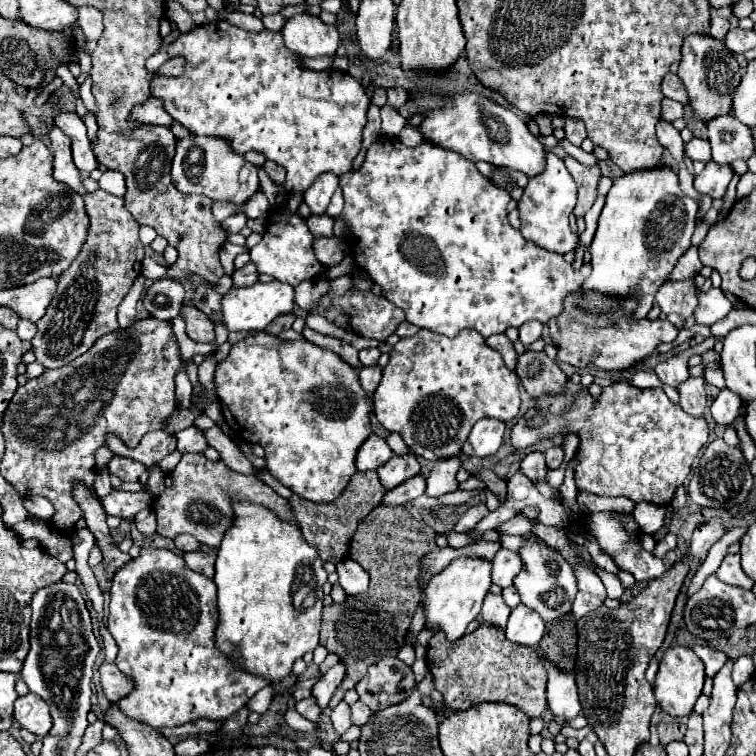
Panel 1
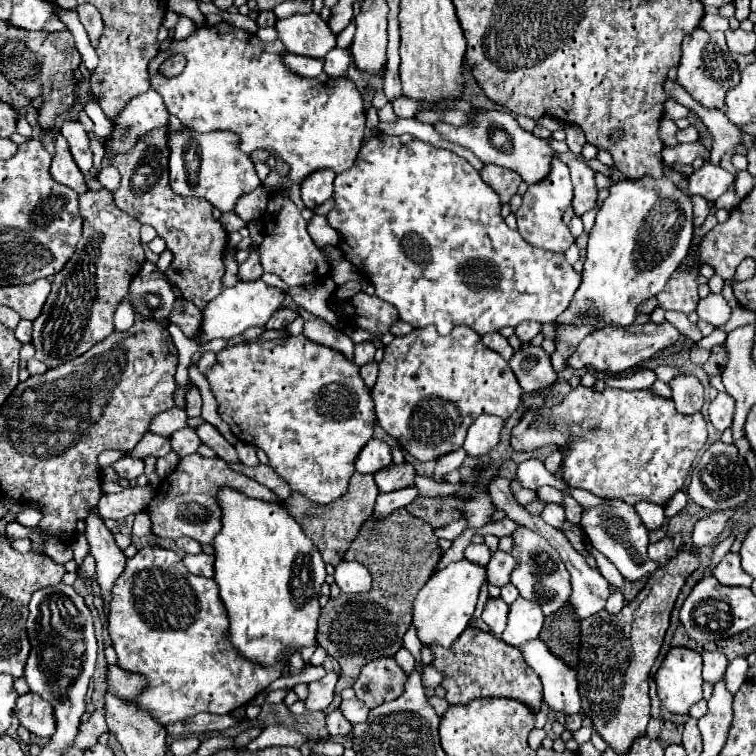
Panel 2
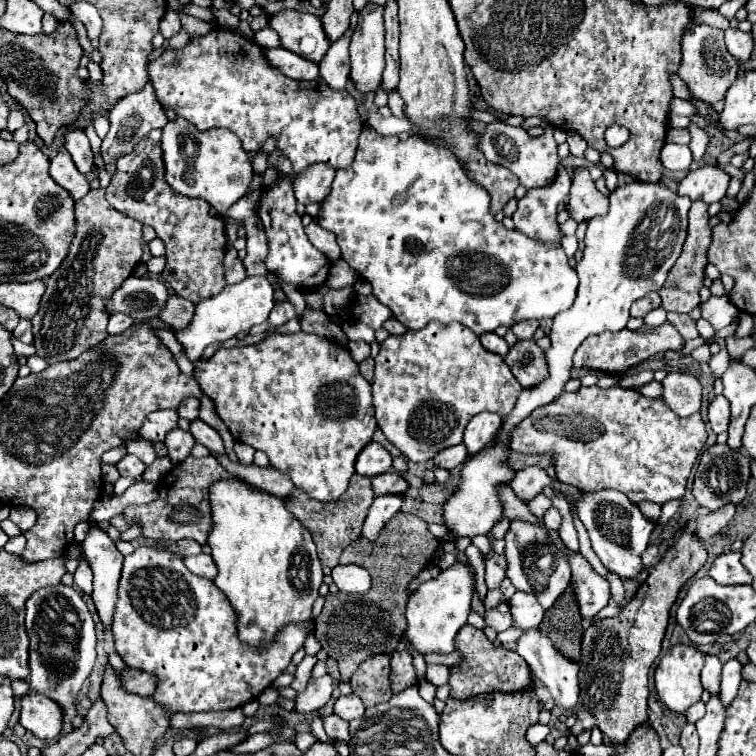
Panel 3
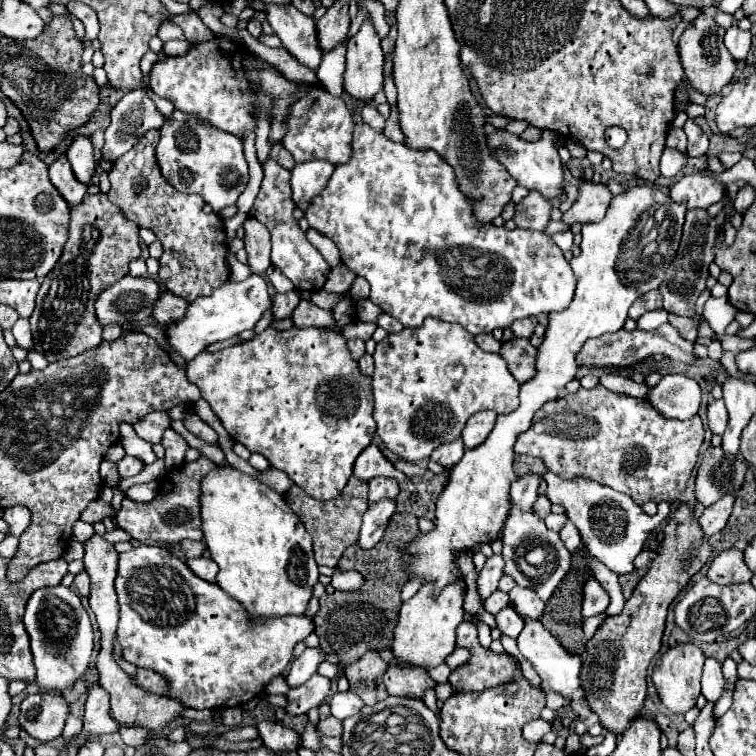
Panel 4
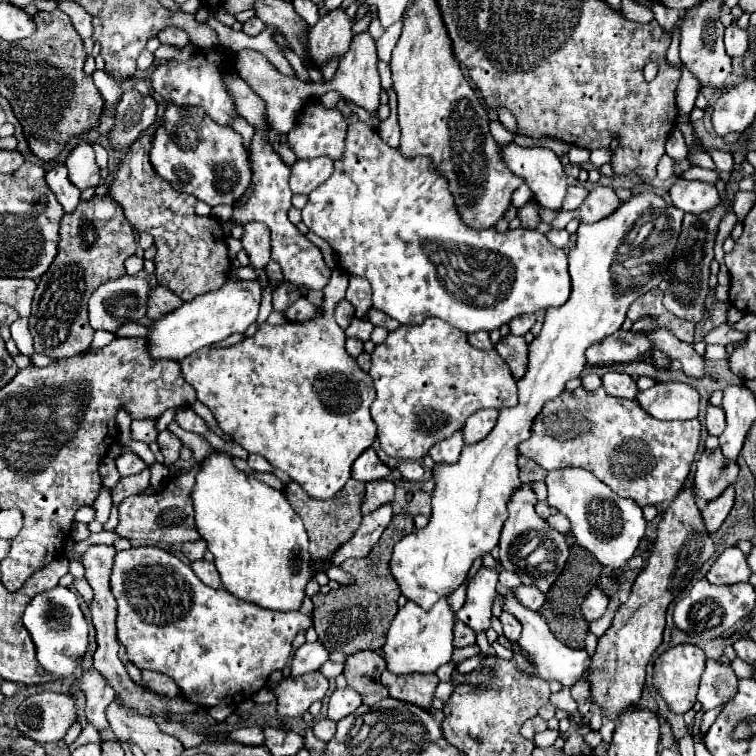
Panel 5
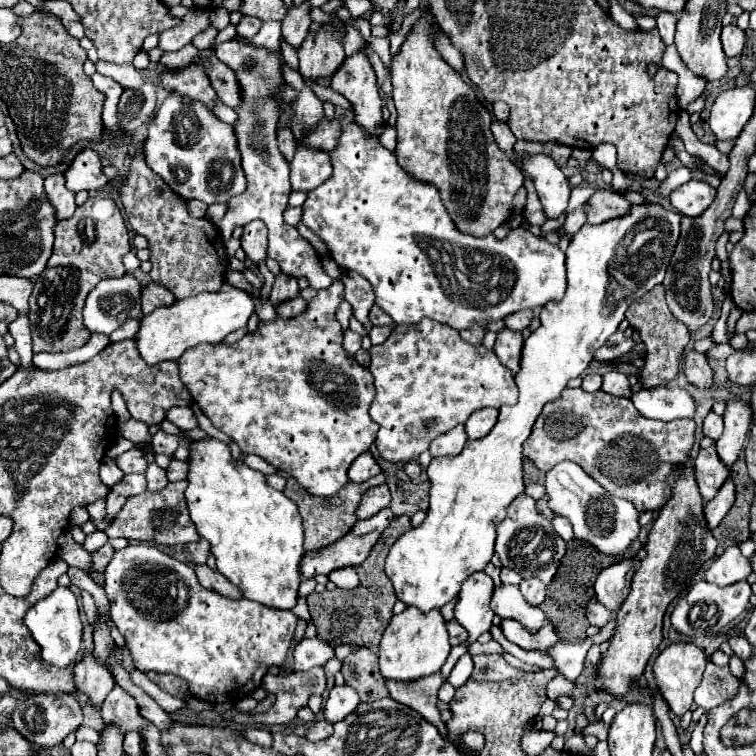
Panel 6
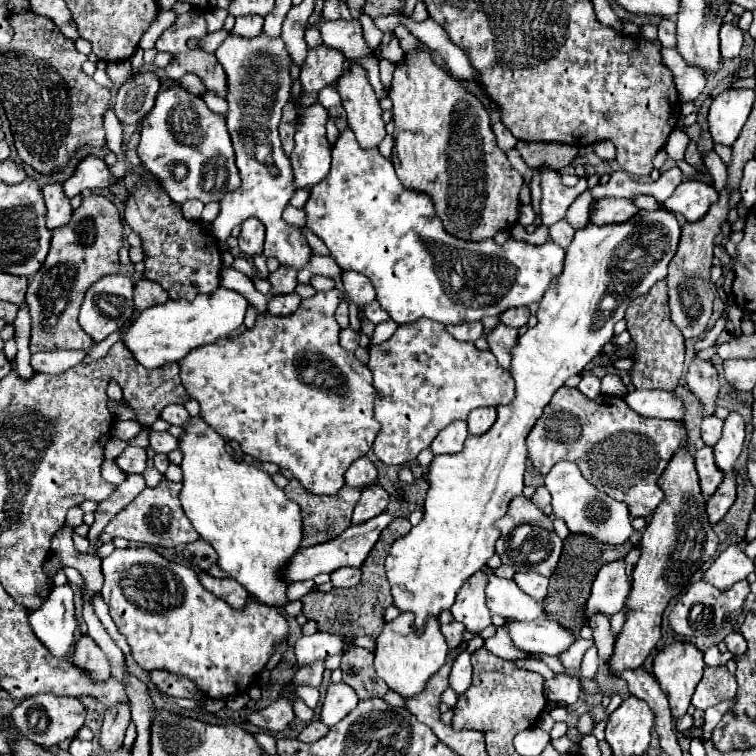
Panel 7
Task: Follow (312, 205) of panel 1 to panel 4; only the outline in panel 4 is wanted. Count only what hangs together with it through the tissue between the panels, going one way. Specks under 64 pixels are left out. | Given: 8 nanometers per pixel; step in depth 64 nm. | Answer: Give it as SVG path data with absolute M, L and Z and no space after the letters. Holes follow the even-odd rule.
M314 160L308 164L298 164L292 170L292 194L294 194L294 202L300 200L312 200L314 196L318 196L326 186L328 180L334 174L334 164L328 164L326 160Z

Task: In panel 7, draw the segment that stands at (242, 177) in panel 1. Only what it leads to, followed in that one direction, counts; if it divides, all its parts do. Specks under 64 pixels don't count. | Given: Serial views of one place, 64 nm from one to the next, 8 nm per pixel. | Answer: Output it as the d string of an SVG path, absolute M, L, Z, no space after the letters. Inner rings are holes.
M172 86L170 90L164 90L158 94L156 104L152 112L142 120L142 132L140 132L140 146L138 154L142 164L160 180L164 190L170 194L170 198L178 204L184 204L186 200L202 200L208 202L220 202L228 192L234 192L240 188L240 172L236 168L236 156L232 148L232 138L226 126L224 116L214 114L208 110L202 98L188 96L180 86Z

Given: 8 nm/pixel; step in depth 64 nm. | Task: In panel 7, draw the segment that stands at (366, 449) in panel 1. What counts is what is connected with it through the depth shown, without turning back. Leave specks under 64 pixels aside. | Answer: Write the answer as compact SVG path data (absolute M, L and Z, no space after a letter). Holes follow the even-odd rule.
M364 456L364 458L358 458L348 470L346 470L346 484L348 486L354 486L354 488L358 488L358 486L364 486L364 484L372 484L374 480L376 480L376 476L378 476L378 470L376 470L376 466Z

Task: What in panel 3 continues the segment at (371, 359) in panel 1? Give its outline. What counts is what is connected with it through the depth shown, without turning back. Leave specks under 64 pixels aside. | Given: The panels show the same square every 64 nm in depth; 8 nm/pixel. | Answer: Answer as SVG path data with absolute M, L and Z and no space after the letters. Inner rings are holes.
M350 342L348 350L350 350L350 356L354 358L354 362L370 358L370 344L366 344L366 342Z

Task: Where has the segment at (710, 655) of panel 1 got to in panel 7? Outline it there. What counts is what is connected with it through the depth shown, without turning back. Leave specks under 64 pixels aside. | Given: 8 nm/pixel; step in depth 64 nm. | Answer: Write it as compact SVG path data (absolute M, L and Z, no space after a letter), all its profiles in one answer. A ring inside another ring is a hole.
M726 666L720 668L706 668L704 676L692 696L692 706L706 710L718 702L730 700L736 696L736 678L728 672Z

